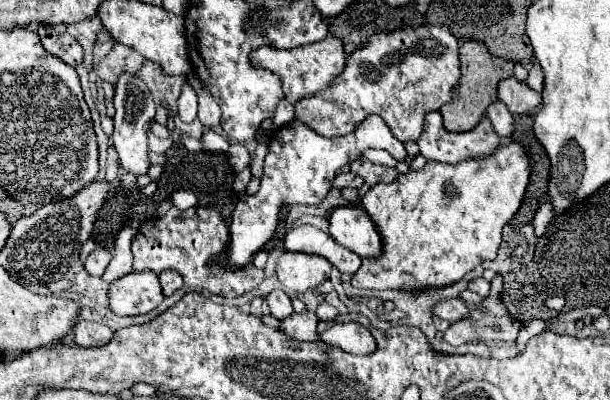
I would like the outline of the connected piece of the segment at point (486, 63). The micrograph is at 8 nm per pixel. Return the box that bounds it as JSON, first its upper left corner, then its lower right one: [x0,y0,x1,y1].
[441,41,513,131]

